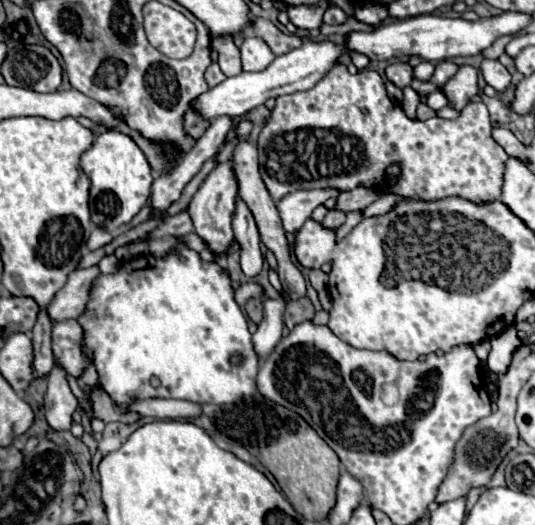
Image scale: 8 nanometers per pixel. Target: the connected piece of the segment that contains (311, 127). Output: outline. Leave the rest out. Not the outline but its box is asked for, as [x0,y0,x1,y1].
[258,64,508,202]

